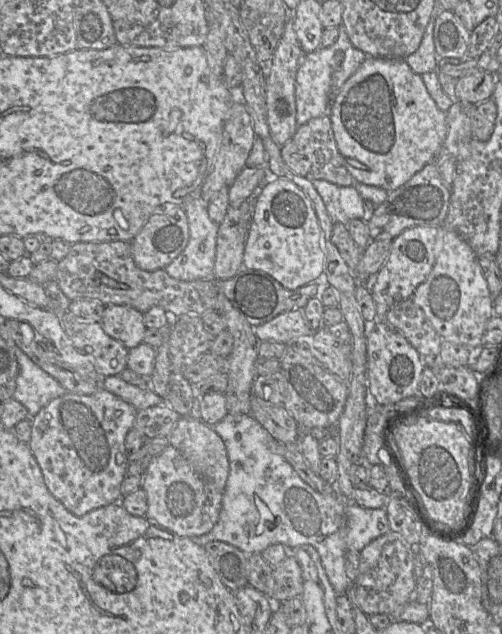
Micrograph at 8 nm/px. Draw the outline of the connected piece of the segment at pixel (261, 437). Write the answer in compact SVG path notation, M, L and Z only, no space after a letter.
M227 415L224 419L217 422L216 424L208 425L222 438L230 462L230 469L226 486L222 495L222 506L217 523L214 525L210 532L201 536L191 537L191 539L196 544L201 545L203 547L209 542L220 541L231 544L245 553L258 554L261 554L261 552L264 551L268 546L276 543L283 544L284 546L289 546L291 548L297 548L302 545L312 545L320 555L325 573L337 596L347 595L347 592L349 591L352 583L349 581L345 569L346 552L349 550L356 550L358 552L361 552L363 548L366 547L374 539L382 535L385 535L391 531L385 508L365 508L361 507L353 501L346 500L341 495L324 495L316 491L313 487L311 487L309 484L307 484L300 478L300 476L296 473L293 467L281 455L276 453L276 442L278 441L275 440L271 436L271 434L251 415Z

